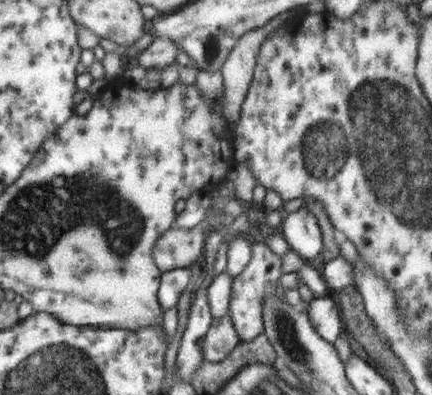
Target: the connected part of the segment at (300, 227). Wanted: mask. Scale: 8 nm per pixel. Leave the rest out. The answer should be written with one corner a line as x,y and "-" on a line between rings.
301,206
296,211
283,213
281,219
282,240
307,265
309,259
322,251
322,233
319,233
318,218

